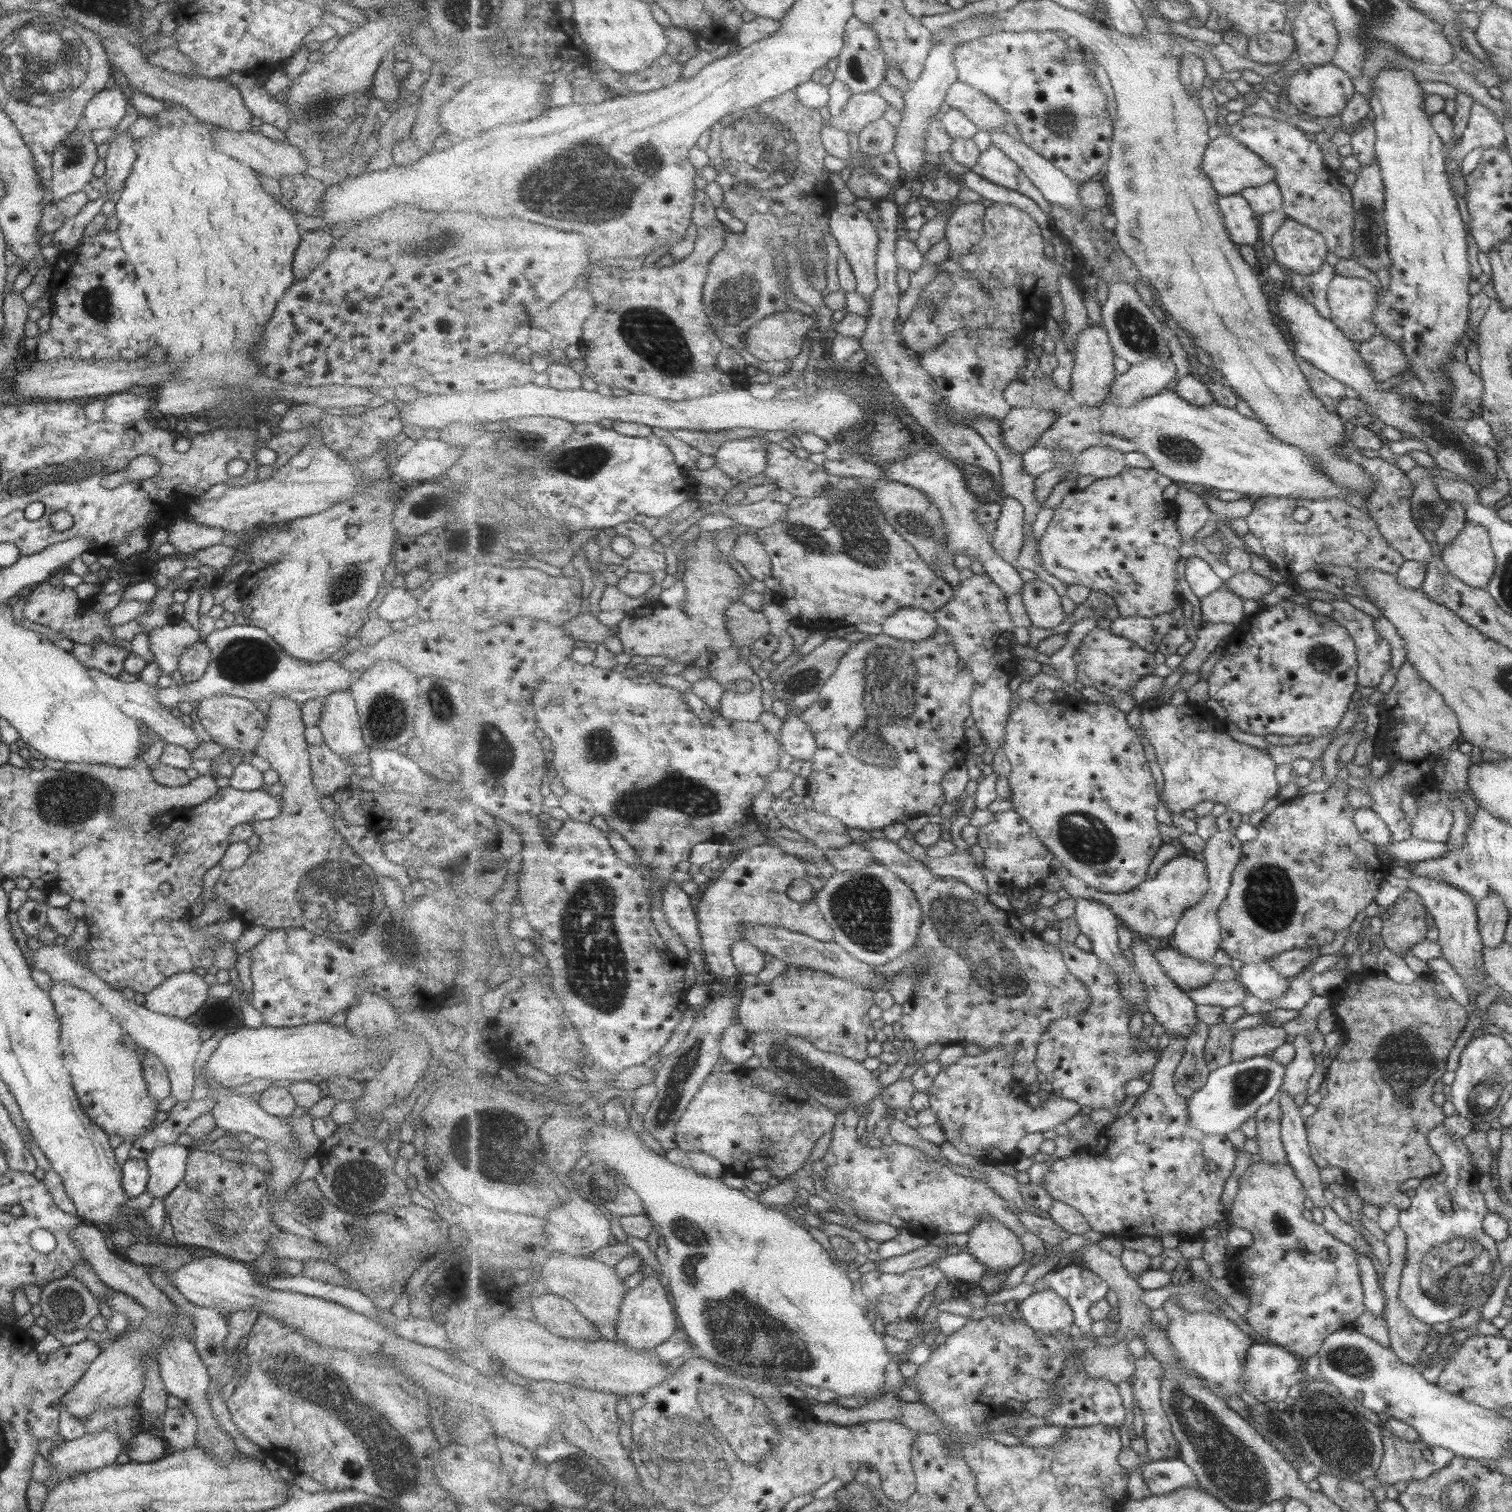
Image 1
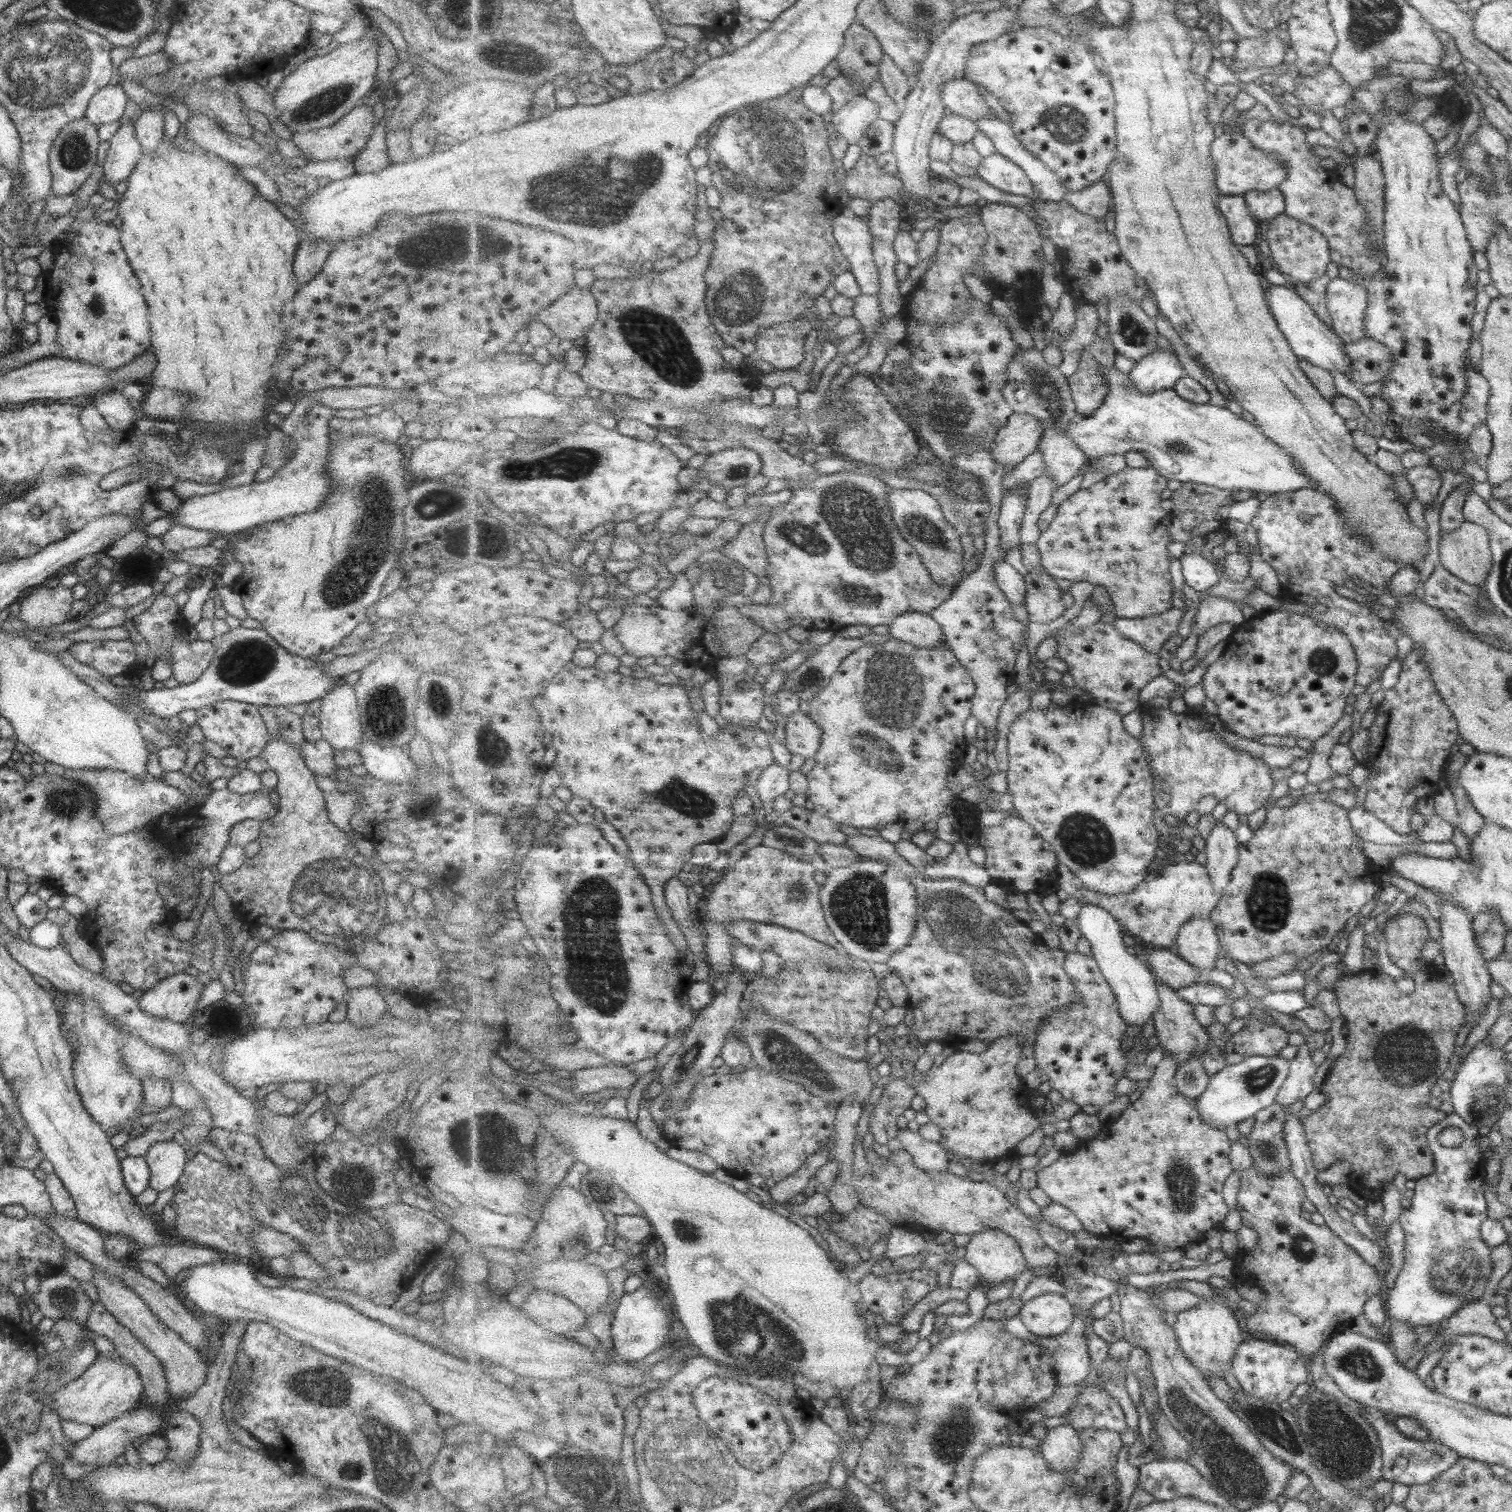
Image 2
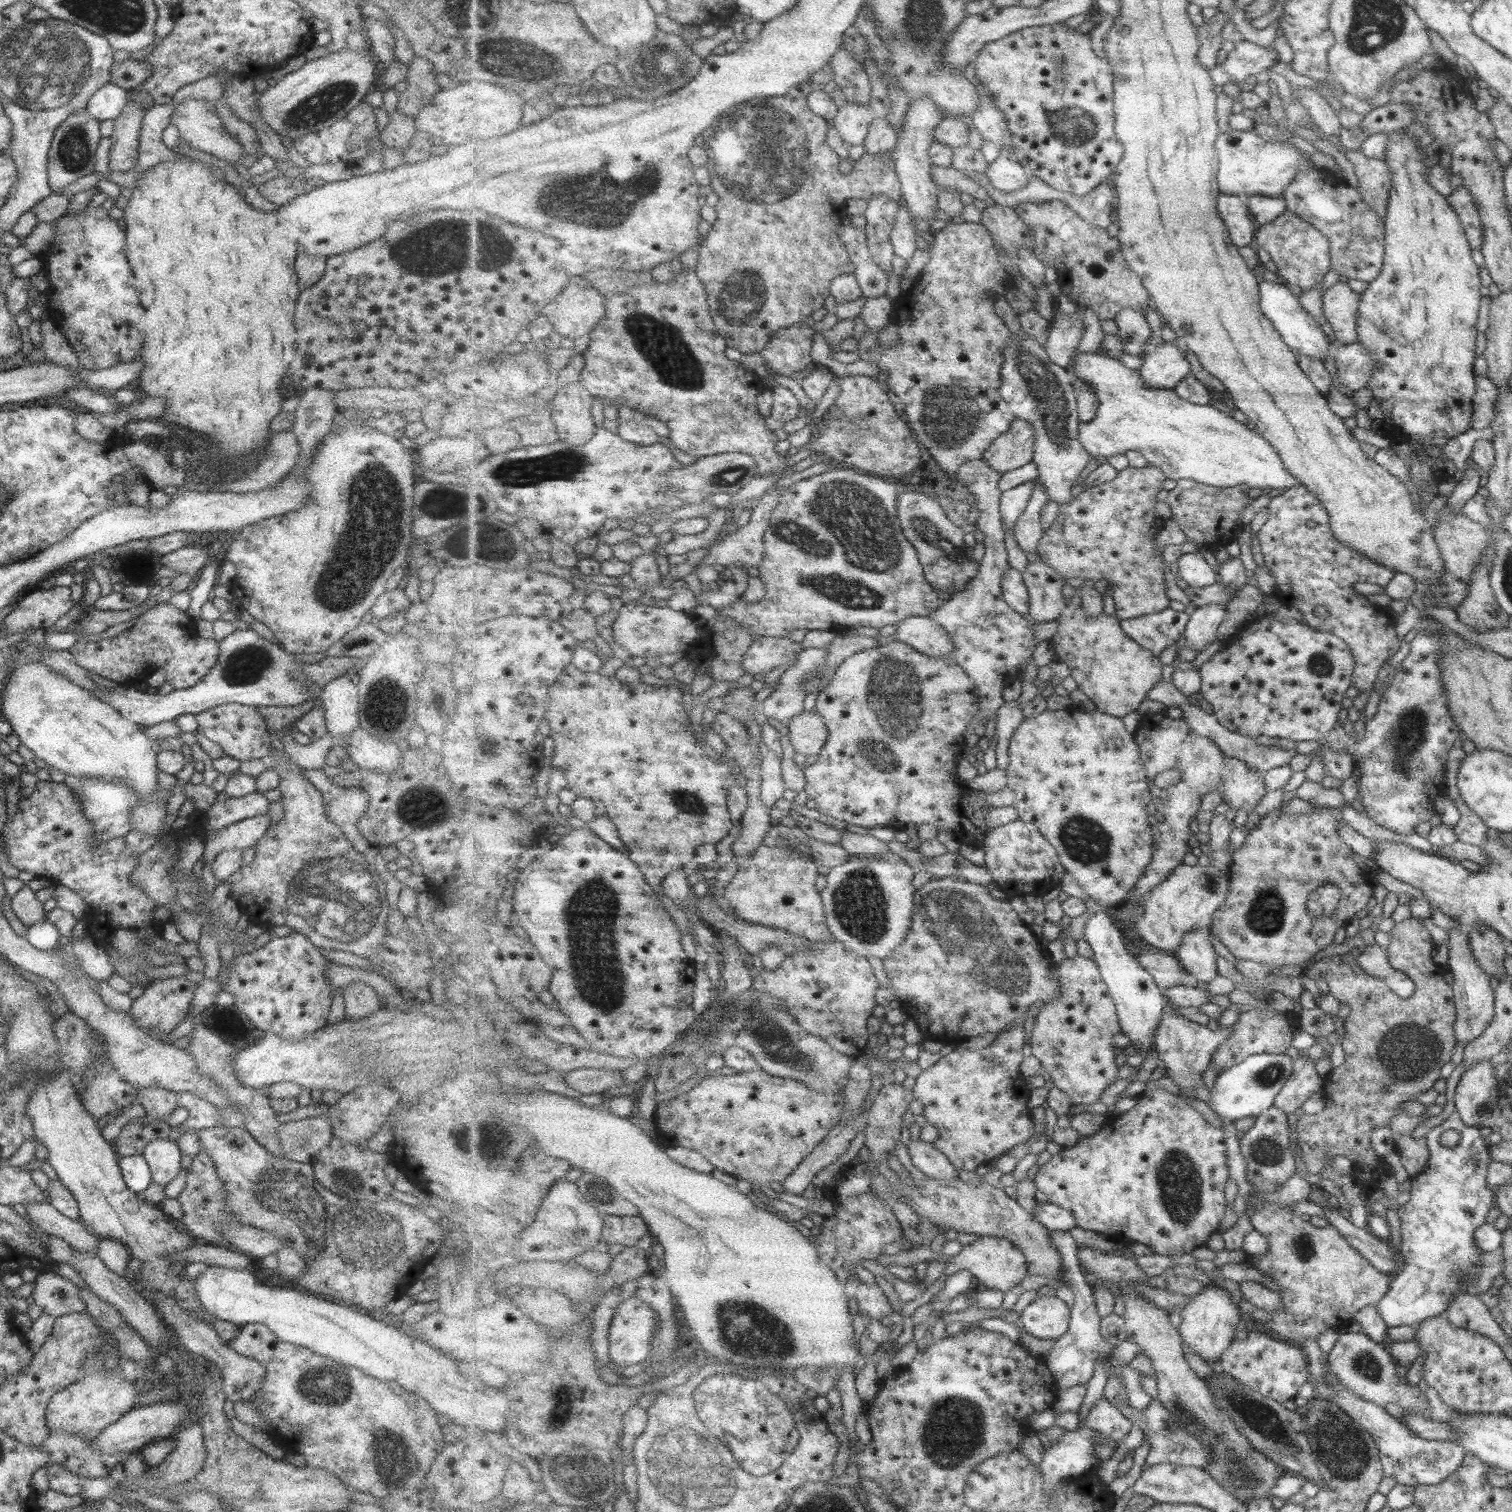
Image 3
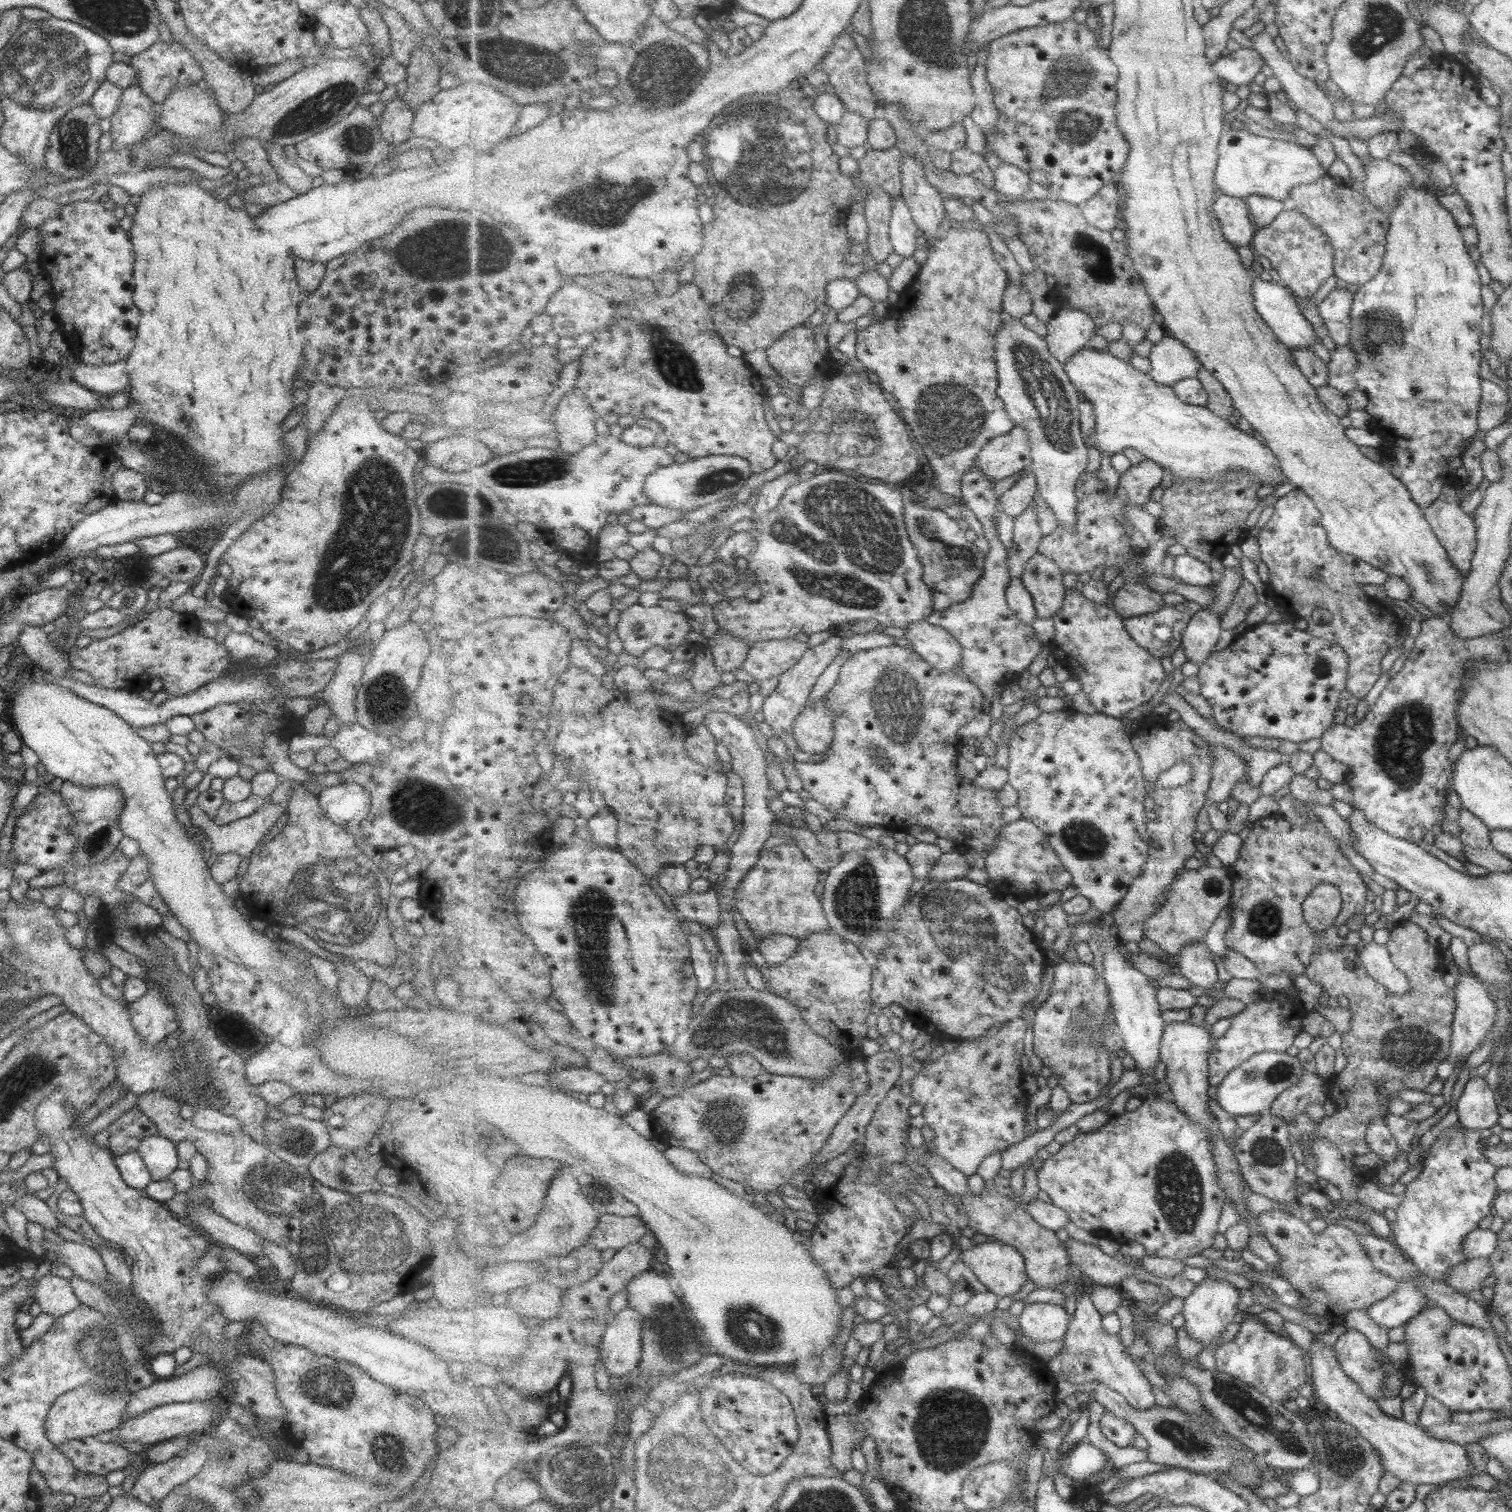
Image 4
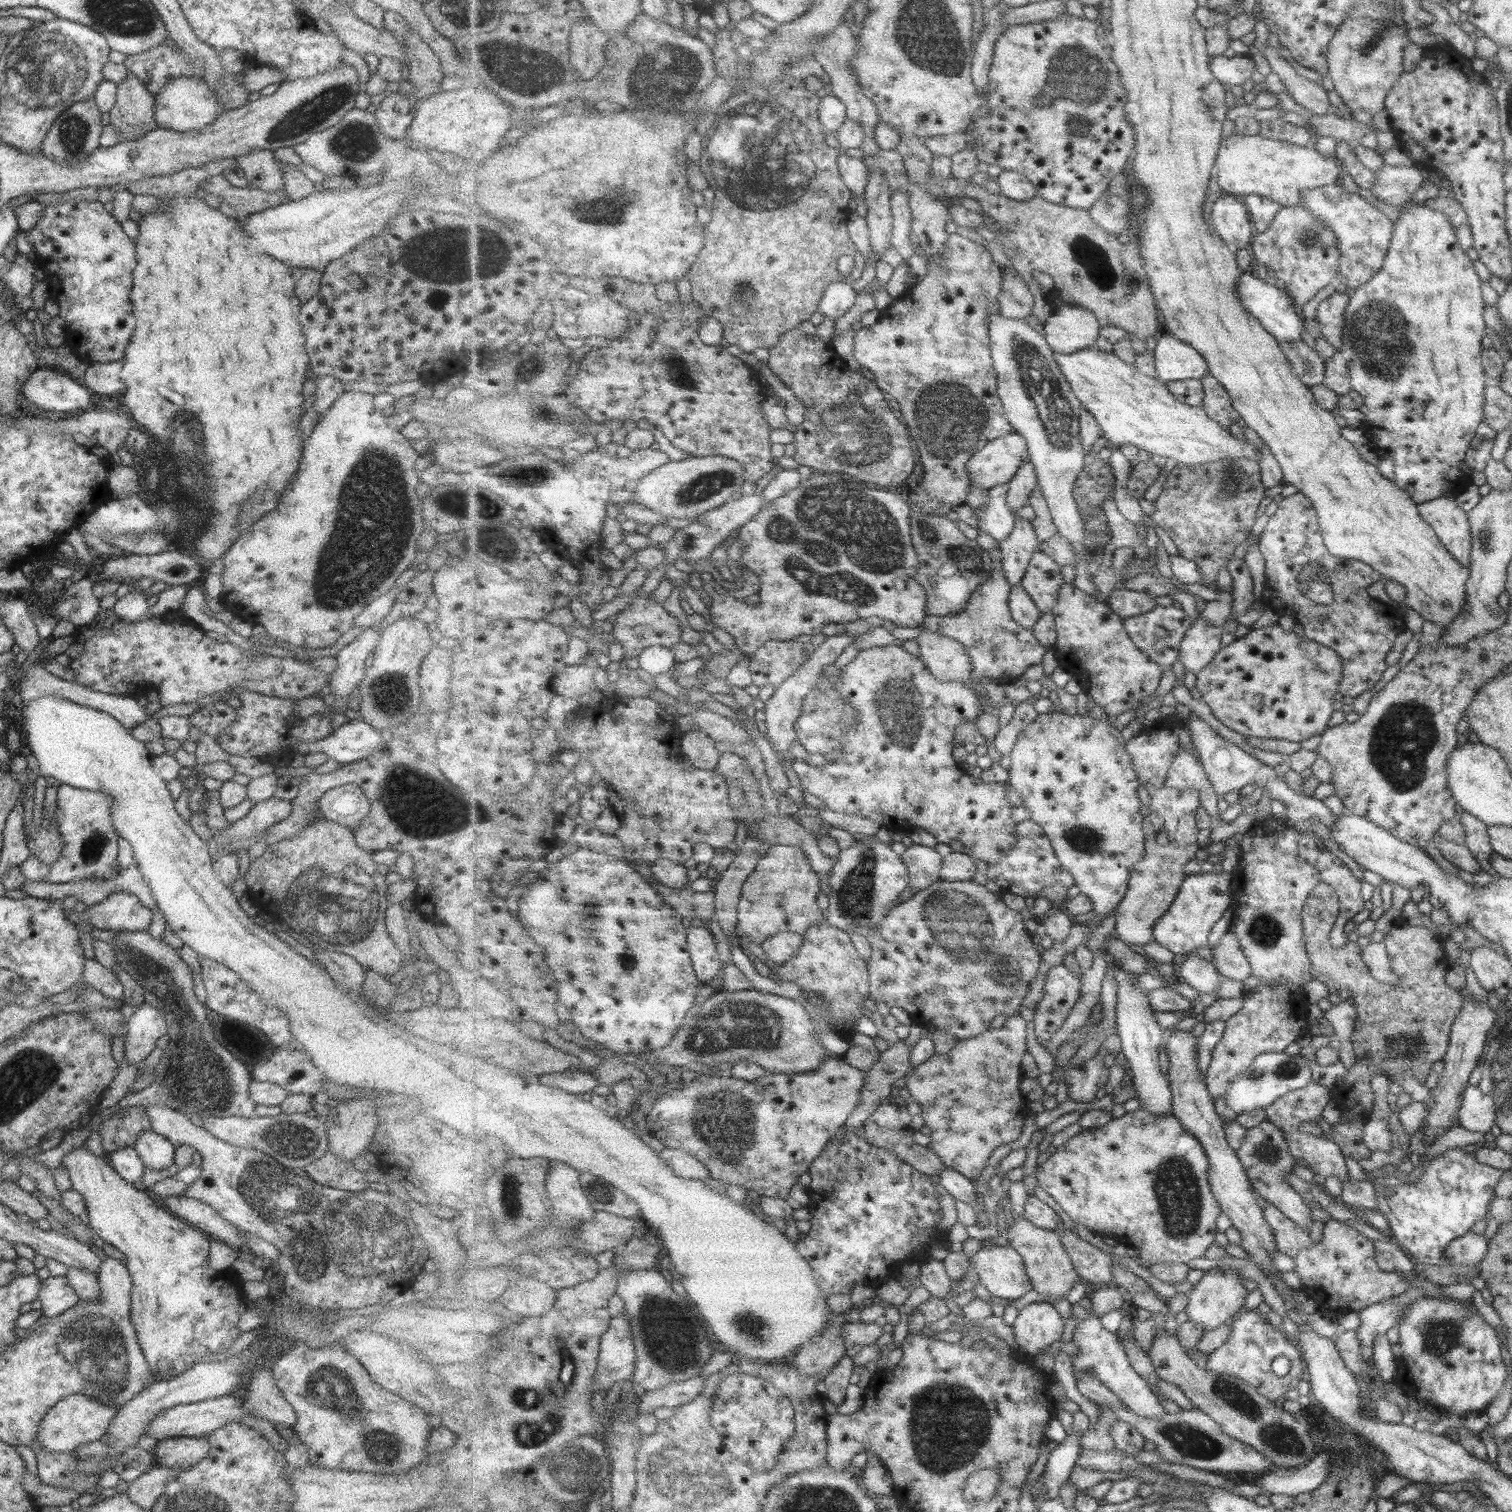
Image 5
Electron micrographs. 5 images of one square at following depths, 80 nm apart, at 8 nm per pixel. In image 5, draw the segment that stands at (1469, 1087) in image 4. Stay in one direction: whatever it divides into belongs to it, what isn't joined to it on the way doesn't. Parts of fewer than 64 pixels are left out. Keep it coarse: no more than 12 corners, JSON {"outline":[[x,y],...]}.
{"outline":[[1467,1084],[1457,1109],[1458,1126],[1488,1133],[1495,1104]]}

